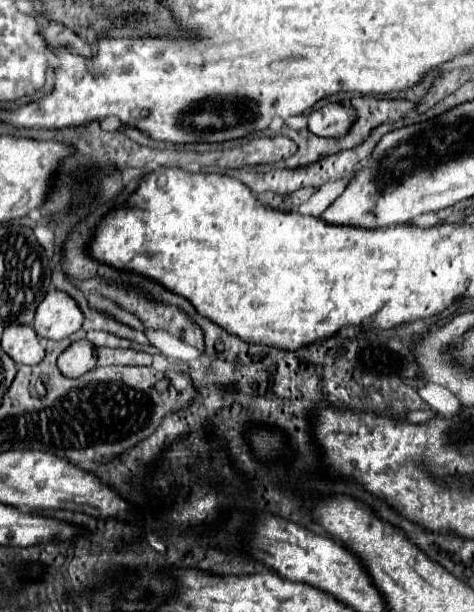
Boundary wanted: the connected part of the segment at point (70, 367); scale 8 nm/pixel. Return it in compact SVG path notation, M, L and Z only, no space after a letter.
M75 341L71 343L57 361L59 371L65 377L81 377L85 375L89 369L93 369L97 365L97 351L95 345L91 341Z

